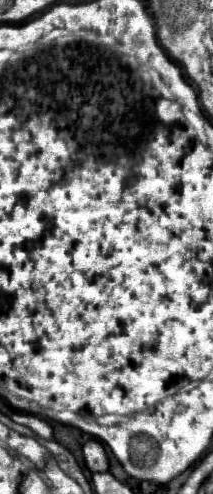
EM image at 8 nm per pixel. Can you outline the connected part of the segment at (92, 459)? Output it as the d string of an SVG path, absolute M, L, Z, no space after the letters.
M91 439L83 445L83 457L85 457L85 465L89 467L91 473L109 471L109 459L107 459L105 447L97 439Z

